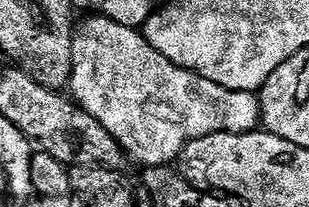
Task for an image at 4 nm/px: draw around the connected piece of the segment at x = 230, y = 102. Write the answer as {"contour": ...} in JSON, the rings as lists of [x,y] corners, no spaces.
{"contour":[[[88,16],[85,18],[88,19],[86,19],[81,26],[79,23],[79,25],[75,27],[72,36],[72,78],[68,81],[67,89],[69,91],[72,90],[72,94],[70,93],[71,101],[75,102],[81,110],[86,111],[90,116],[94,116],[94,120],[98,120],[98,124],[102,124],[102,128],[106,128],[106,132],[124,149],[125,155],[127,155],[131,161],[133,158],[134,161],[141,162],[141,167],[144,168],[168,166],[179,159],[180,154],[186,148],[186,144],[198,140],[202,136],[210,136],[218,132],[226,132],[227,134],[248,134],[261,125],[260,100],[253,91],[222,88],[218,84],[214,84],[214,80],[206,80],[194,72],[190,72],[186,68],[182,68],[178,64],[166,60],[166,56],[162,56],[162,52],[155,50],[144,38],[143,33],[135,26],[118,24],[113,18],[105,18],[103,16]]]}

